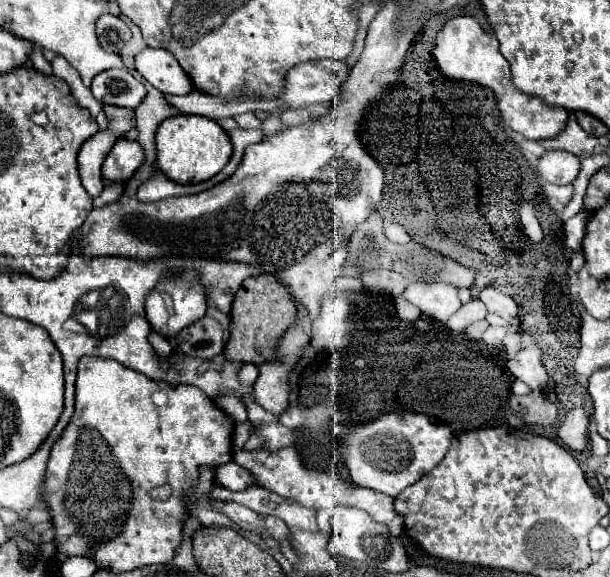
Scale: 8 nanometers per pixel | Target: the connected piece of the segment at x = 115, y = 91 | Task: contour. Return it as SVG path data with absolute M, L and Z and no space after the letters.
M103 70L93 78L91 92L103 104L135 108L145 98L145 86L129 70Z

